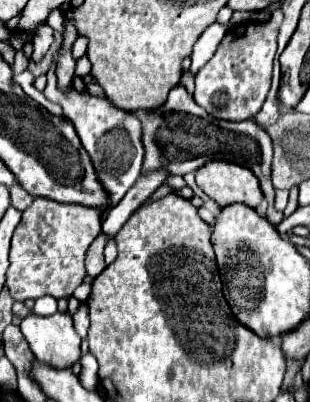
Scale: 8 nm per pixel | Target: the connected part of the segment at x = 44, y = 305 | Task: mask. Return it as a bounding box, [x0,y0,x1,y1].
[32,295,56,317]

